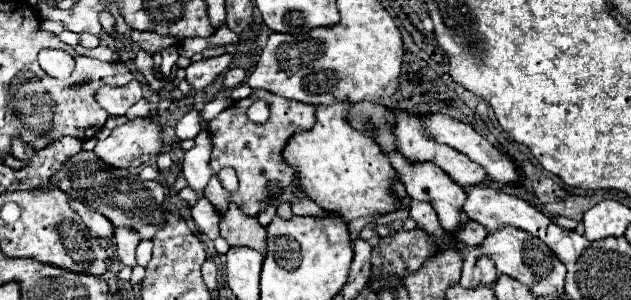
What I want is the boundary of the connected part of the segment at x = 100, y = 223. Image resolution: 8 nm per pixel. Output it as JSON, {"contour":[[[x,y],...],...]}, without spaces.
{"contour":[[[69,198],[69,206],[81,216],[81,220],[87,224],[87,228],[91,230],[91,234],[93,236],[97,236],[97,238],[101,238],[101,240],[113,240],[113,224],[103,216],[103,214],[99,214],[99,212],[95,212],[95,210],[91,210],[91,208],[87,208],[85,204],[81,204],[79,200],[75,200],[75,198]]]}

